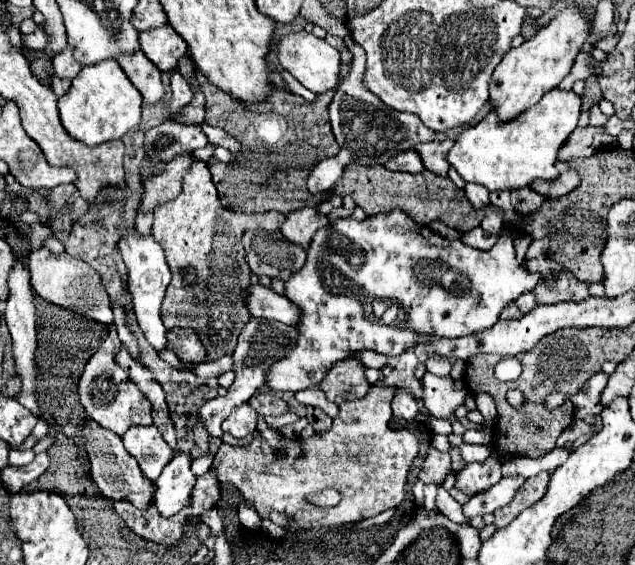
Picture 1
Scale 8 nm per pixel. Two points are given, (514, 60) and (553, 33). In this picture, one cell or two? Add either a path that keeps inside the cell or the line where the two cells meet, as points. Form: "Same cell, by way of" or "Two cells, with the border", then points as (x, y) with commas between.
Same cell, by way of (511, 58)

